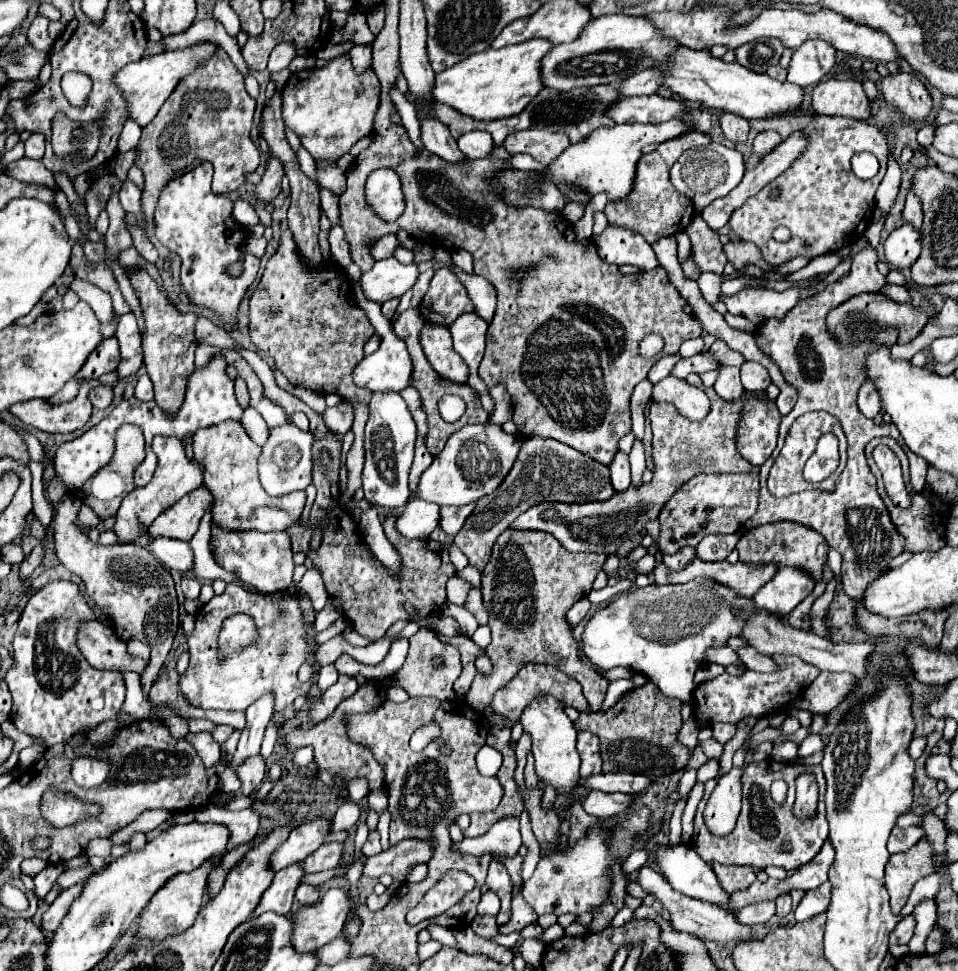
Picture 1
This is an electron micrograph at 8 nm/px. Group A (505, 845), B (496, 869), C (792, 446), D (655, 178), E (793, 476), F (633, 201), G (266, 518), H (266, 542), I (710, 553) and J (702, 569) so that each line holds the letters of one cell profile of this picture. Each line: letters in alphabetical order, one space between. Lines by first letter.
A
B
C E
D F
G
H
I
J

